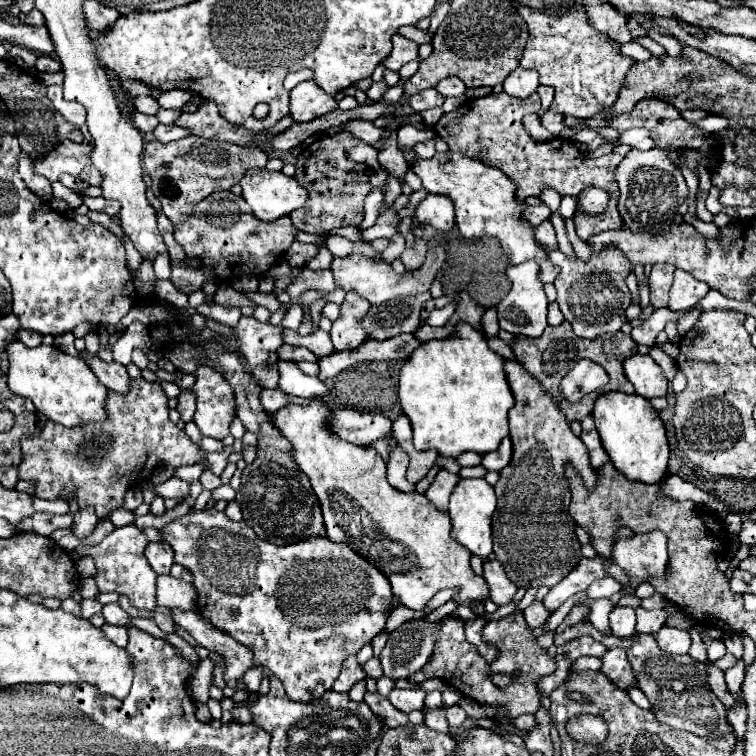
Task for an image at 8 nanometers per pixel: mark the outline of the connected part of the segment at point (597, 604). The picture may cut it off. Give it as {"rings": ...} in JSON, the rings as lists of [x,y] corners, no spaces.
{"rings":[[[598,598],[598,600],[590,600],[590,622],[596,630],[601,632],[610,631],[608,626],[608,614],[612,612],[612,602],[610,598]]]}

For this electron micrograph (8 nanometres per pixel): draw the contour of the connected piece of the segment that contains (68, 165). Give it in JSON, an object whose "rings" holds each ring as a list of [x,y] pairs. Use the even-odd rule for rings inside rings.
{"rings":[[[64,140],[54,152],[50,152],[44,160],[34,162],[34,172],[56,182],[60,174],[78,176],[90,164],[90,144],[76,144],[72,140]]]}

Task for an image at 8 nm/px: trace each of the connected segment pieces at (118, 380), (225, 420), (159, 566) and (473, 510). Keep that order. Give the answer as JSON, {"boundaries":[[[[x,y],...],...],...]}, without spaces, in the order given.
{"boundaries":[[[[86,352],[80,354],[80,358],[84,358],[84,362],[90,366],[90,370],[100,378],[100,382],[118,392],[118,394],[126,394],[128,388],[130,388],[130,378],[128,378],[128,372],[126,372],[126,366],[122,364],[116,364],[116,362],[102,362],[98,356],[88,356]]],[[[198,366],[194,376],[196,382],[190,388],[196,394],[194,424],[200,428],[202,436],[224,440],[236,416],[234,390],[226,378],[210,366]]],[[[150,542],[144,548],[144,556],[148,556],[148,564],[156,574],[170,574],[170,566],[174,564],[172,548],[166,542]]],[[[460,480],[450,496],[450,522],[452,530],[450,536],[464,548],[468,548],[472,554],[486,558],[492,552],[492,514],[496,508],[496,494],[494,488],[484,480]]]]}

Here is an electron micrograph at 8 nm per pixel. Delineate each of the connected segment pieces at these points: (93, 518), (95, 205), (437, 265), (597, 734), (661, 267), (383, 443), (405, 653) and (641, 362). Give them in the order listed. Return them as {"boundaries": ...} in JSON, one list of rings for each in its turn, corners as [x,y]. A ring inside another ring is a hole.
{"boundaries":[[[[82,508],[74,514],[74,524],[72,524],[72,530],[78,538],[86,538],[94,532],[98,524],[98,516],[96,512],[92,512],[92,508]]],[[[82,196],[82,202],[90,208],[90,210],[96,210],[96,212],[106,212],[110,216],[114,216],[118,212],[118,204],[114,200],[106,200],[106,198],[92,198],[92,196]],[[114,206],[114,208],[112,208]]],[[[434,246],[428,250],[426,254],[426,260],[424,264],[416,270],[416,272],[404,272],[404,274],[396,274],[392,270],[392,264],[386,262],[384,258],[368,258],[368,256],[362,256],[362,254],[354,254],[352,258],[334,258],[330,270],[334,272],[334,278],[336,278],[336,284],[344,288],[344,292],[348,290],[356,290],[362,298],[366,298],[370,304],[378,306],[382,302],[388,302],[392,298],[406,298],[406,296],[414,296],[414,294],[422,294],[422,292],[428,292],[434,278],[436,278],[436,272],[442,268],[446,260],[446,252],[444,248],[440,246]]],[[[580,714],[576,718],[570,718],[566,724],[566,732],[576,740],[576,742],[584,742],[584,744],[602,744],[606,740],[608,728],[606,722],[602,720],[602,716],[594,716],[594,714]]],[[[654,264],[648,276],[650,282],[650,306],[654,310],[668,306],[668,292],[672,286],[672,274],[676,266],[672,264]]],[[[388,437],[376,440],[375,442],[371,443],[366,447],[375,449],[382,456],[382,459],[385,462],[388,462],[388,458],[390,455],[390,448],[393,448],[394,444],[395,444],[395,439]]],[[[418,618],[410,620],[406,628],[394,630],[380,654],[384,676],[398,680],[418,672],[432,656],[436,644],[436,628],[440,628],[438,620],[430,622]]],[[[634,354],[624,360],[624,374],[634,384],[636,394],[648,400],[654,396],[666,396],[668,380],[662,368],[648,354]]]]}

